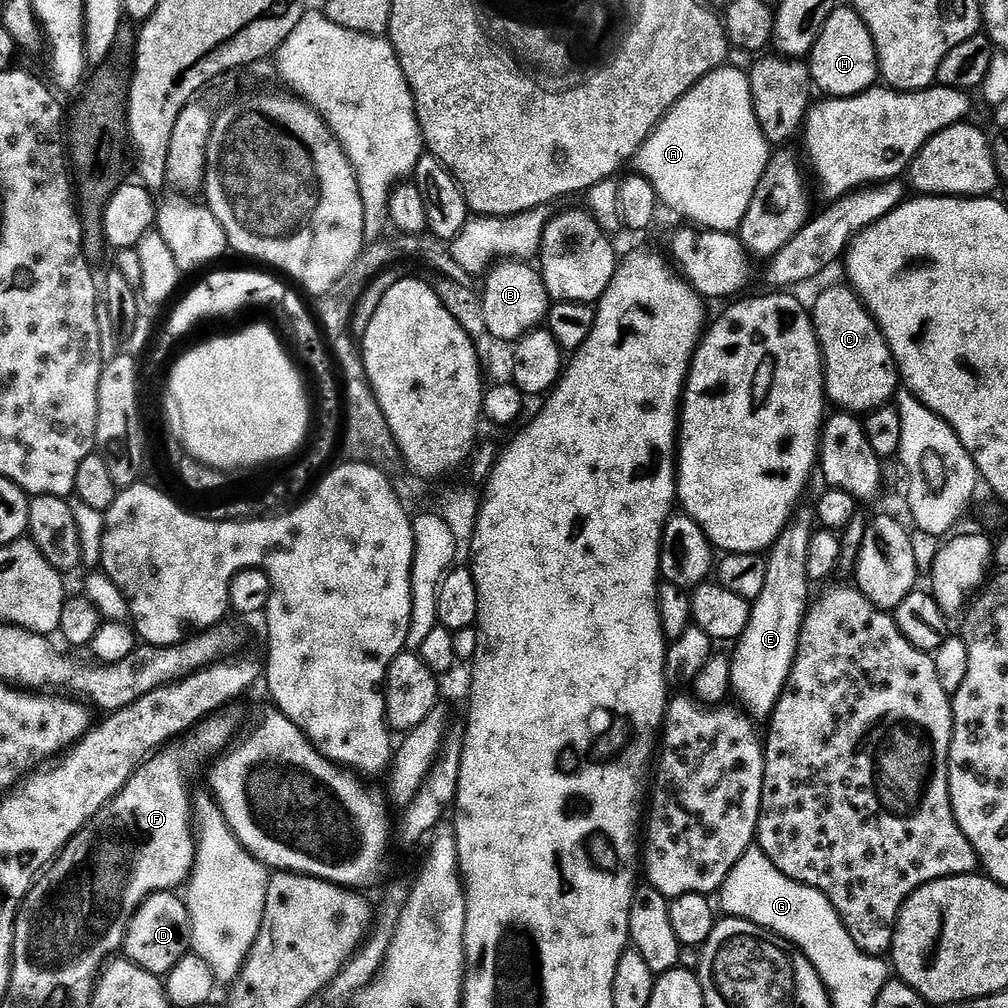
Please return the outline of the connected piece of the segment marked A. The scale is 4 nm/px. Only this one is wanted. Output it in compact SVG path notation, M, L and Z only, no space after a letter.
M731 66L706 74L665 114L634 157L635 171L654 186L657 201L704 230L735 233L739 229L770 163L770 145L754 114L748 77L745 69Z

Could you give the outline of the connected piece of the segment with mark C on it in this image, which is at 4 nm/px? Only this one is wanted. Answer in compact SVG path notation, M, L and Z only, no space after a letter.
M851 287L828 288L817 298L816 305L811 305L810 311L820 343L820 355L824 358L824 391L827 399L831 403L833 400L837 409L853 414L867 414L876 408L885 407L898 391L898 369L890 346L864 301Z

